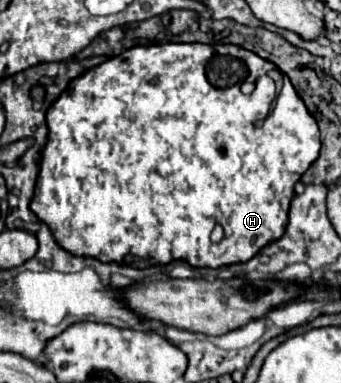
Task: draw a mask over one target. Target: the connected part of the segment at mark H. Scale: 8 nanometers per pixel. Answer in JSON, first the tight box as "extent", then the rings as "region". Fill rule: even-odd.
{"extent":[30,44,320,268],"region":[[[160,44],[160,46],[134,46],[120,56],[114,56],[100,66],[84,72],[60,94],[60,98],[48,108],[48,142],[42,152],[40,174],[36,182],[36,192],[30,204],[30,210],[52,230],[56,242],[76,254],[90,256],[100,262],[116,262],[132,268],[148,266],[166,266],[174,260],[184,260],[192,268],[222,268],[238,262],[248,262],[254,258],[266,244],[278,240],[284,234],[288,222],[288,208],[294,196],[294,184],[310,168],[310,164],[320,156],[320,132],[316,120],[306,110],[302,98],[296,94],[288,76],[280,72],[272,62],[262,60],[250,50],[232,44]],[[252,82],[256,88],[252,94],[242,94],[240,84]],[[126,222],[124,236],[114,242],[114,224]],[[220,224],[224,228],[224,238],[214,244],[210,242],[212,228]]]}

